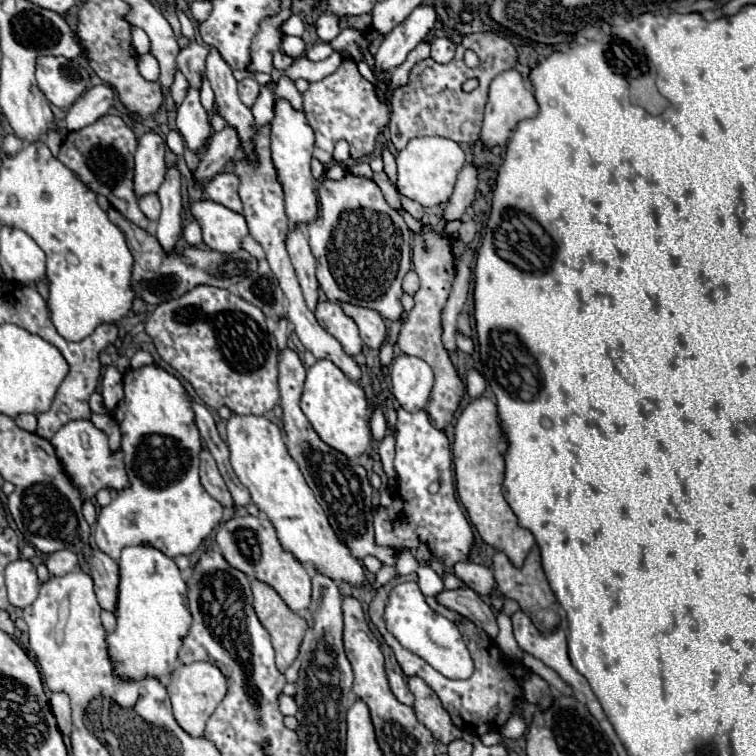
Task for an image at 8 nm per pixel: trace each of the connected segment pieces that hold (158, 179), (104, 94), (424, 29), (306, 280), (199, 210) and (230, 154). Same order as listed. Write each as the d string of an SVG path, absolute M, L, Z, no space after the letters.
M153 131L145 133L139 139L137 153L135 153L135 195L141 199L143 195L155 193L163 183L167 165L165 165L165 139Z
M97 85L87 89L67 111L65 127L69 131L79 131L81 127L93 125L99 117L107 115L113 105L113 89L107 85Z
M417 7L411 11L411 15L397 25L381 43L381 47L375 53L375 73L381 75L393 67L399 67L409 51L413 51L425 35L433 29L435 25L435 11L433 7Z
M293 225L289 229L289 235L287 235L287 251L289 251L291 263L295 267L299 285L303 289L305 303L313 311L315 305L317 305L317 291L319 291L319 283L315 279L315 257L311 253L309 243L307 243L307 237L303 235L303 231L301 231L299 225Z
M211 199L195 201L191 215L203 231L203 243L209 249L221 253L235 253L241 247L241 239L247 235L245 217L213 203Z
M225 127L219 133L213 133L207 147L203 149L203 157L199 161L199 167L193 171L193 183L205 185L205 181L211 181L213 175L221 173L225 163L241 157L239 139L235 129Z

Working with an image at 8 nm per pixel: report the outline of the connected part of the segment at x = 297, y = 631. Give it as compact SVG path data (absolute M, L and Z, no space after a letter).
M251 579L251 589L255 597L255 613L271 635L271 643L277 655L277 669L285 673L285 669L297 659L299 643L307 623L297 613L293 613L277 595L277 591L267 583Z

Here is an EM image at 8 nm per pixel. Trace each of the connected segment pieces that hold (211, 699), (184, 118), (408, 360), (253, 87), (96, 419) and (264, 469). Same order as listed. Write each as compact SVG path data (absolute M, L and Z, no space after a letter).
M199 661L199 663L179 665L171 673L171 681L167 685L167 693L171 697L173 715L175 715L177 723L181 725L181 729L187 731L193 737L201 737L207 719L211 717L211 713L217 709L217 705L223 701L223 697L227 693L227 681L225 681L223 673L215 665Z
M195 87L187 89L185 101L177 107L177 129L185 137L191 151L199 151L211 133L207 111L199 101L199 91Z
M399 355L393 359L391 393L405 411L419 411L427 405L433 387L433 369L419 357Z
M245 77L241 83L239 83L239 97L241 101L247 105L247 107L253 107L253 103L257 101L257 95L261 91L261 85L251 79L251 77Z
M91 414L91 421L98 429L101 429L109 437L109 447L112 451L116 451L120 447L121 432L118 424L112 417L103 414Z
M231 413L227 419L227 445L231 451L233 471L247 487L257 509L263 511L273 523L283 549L297 561L311 563L315 571L333 581L347 581L355 587L367 585L365 567L351 555L349 547L337 539L325 511L315 501L315 495L305 483L297 463L289 457L279 427L267 417Z

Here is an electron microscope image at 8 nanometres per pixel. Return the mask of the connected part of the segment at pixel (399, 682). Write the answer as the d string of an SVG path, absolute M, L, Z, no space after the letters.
M389 671L387 677L389 677L389 687L391 687L393 695L395 695L401 703L413 705L413 695L411 695L411 691L409 691L409 687L407 687L407 679L405 679L401 673L395 673L395 671Z

